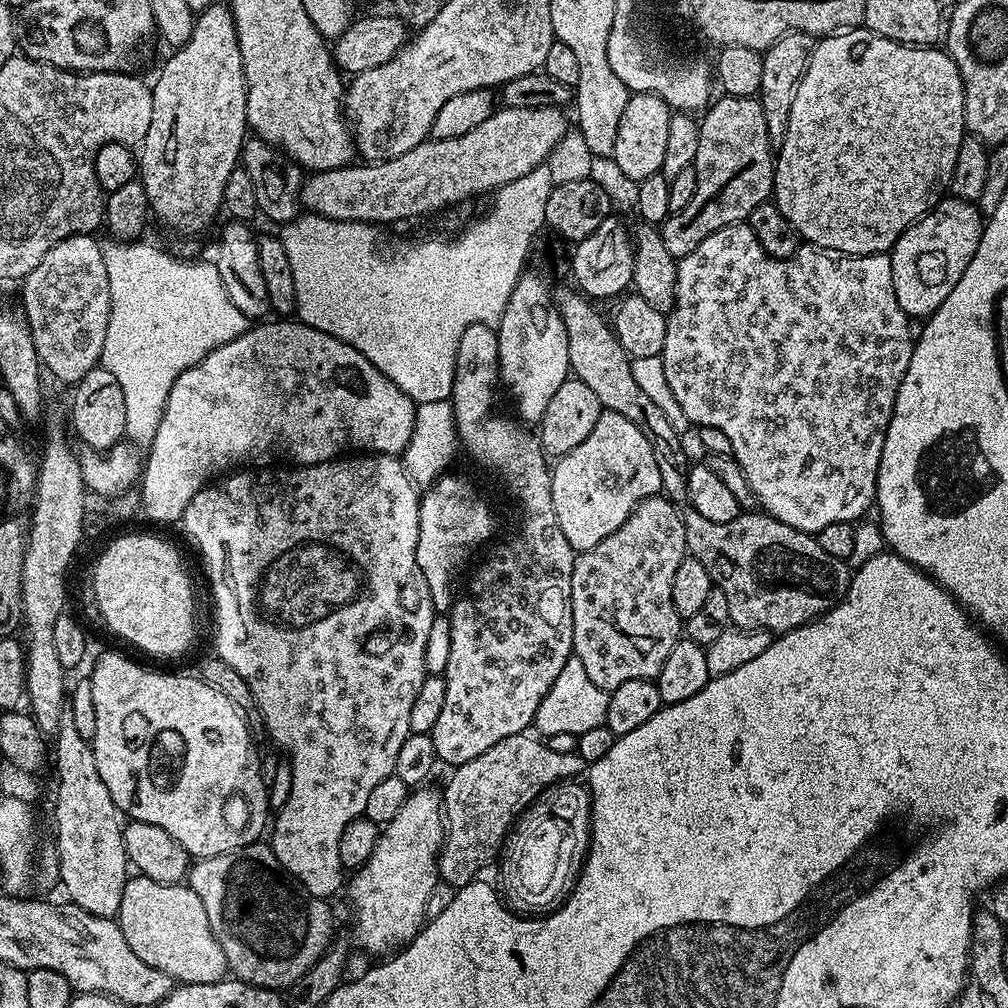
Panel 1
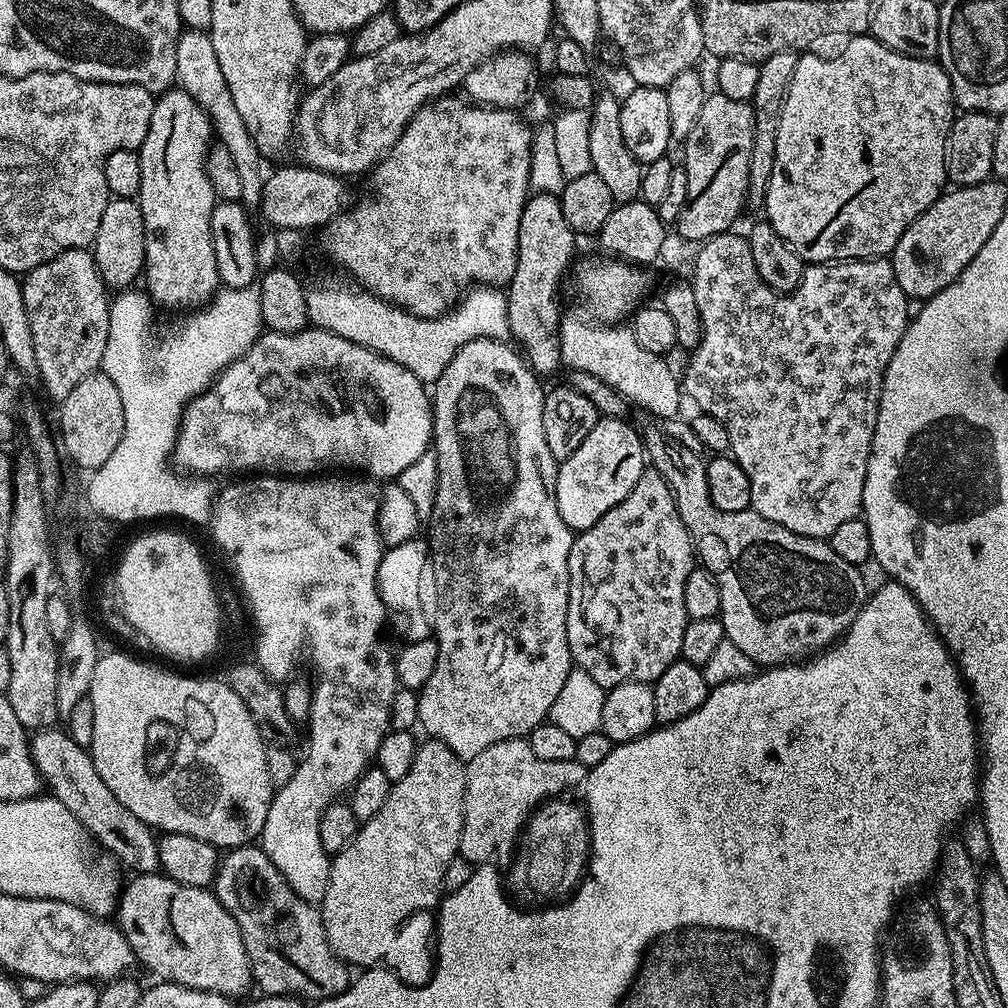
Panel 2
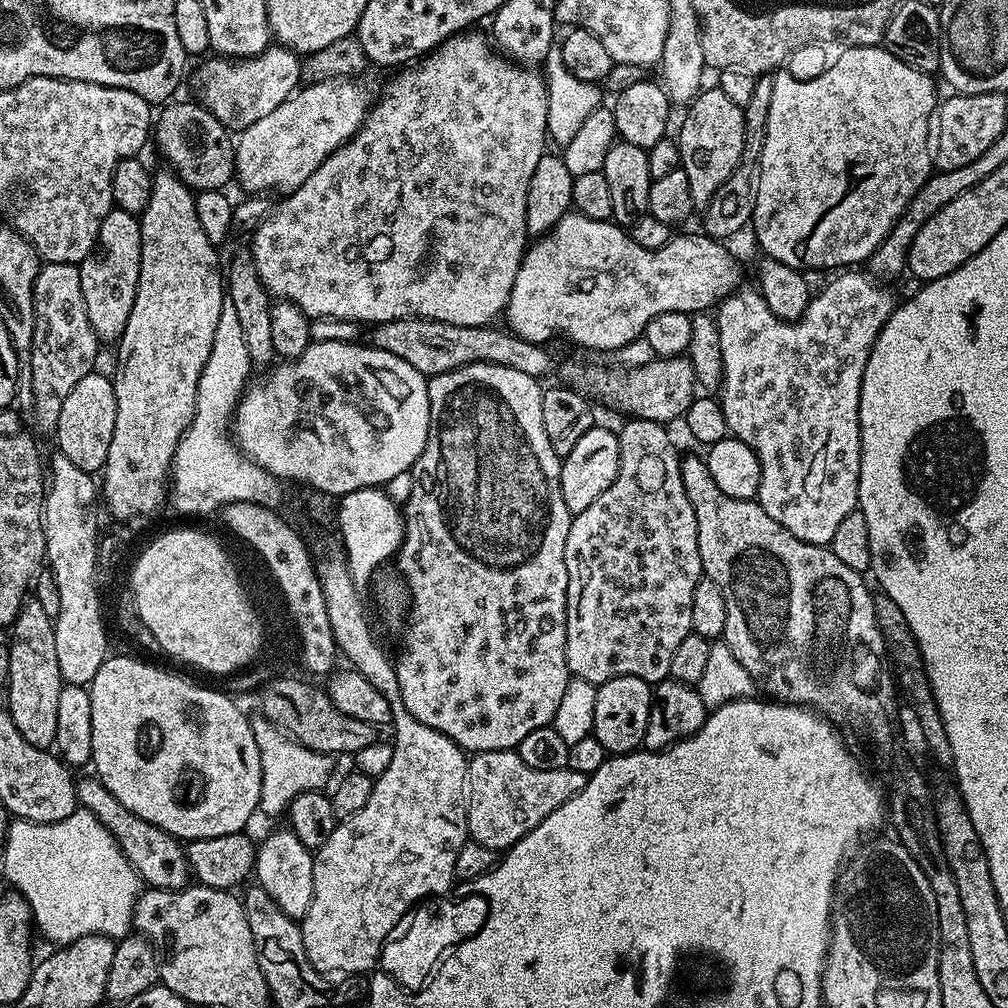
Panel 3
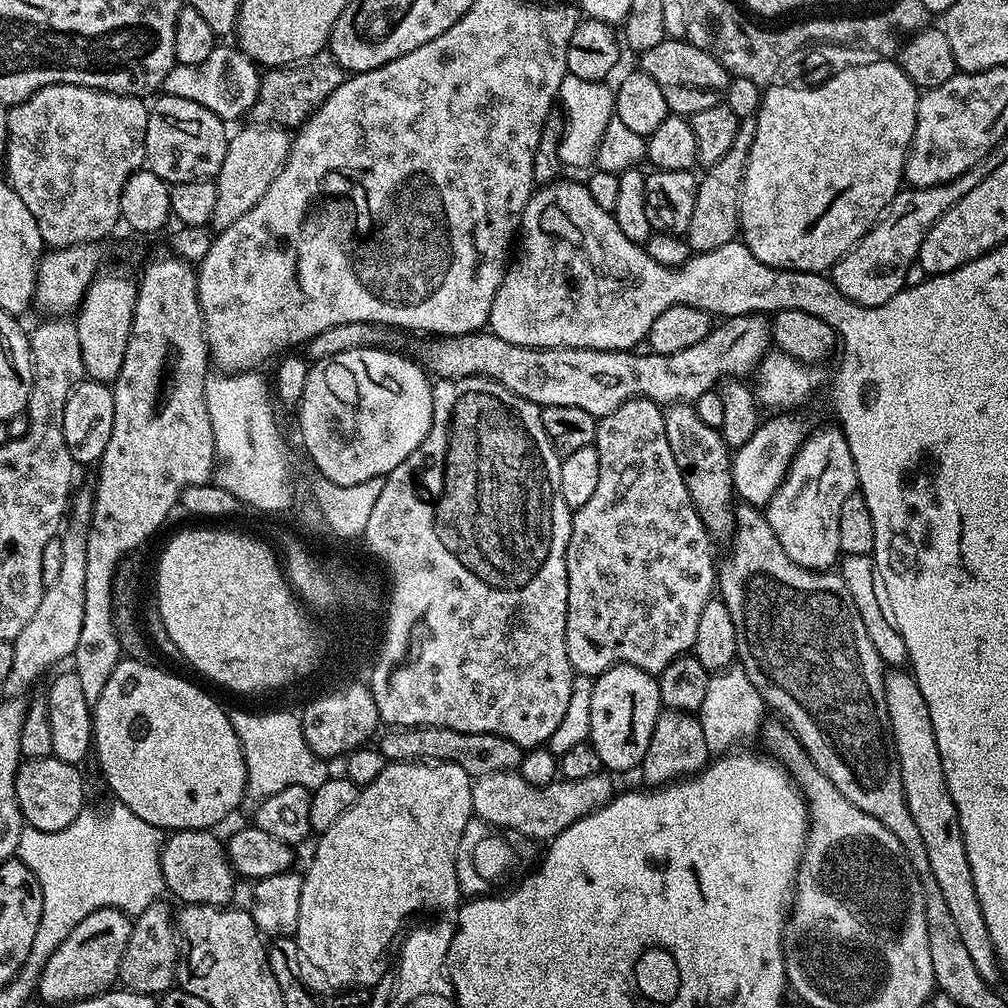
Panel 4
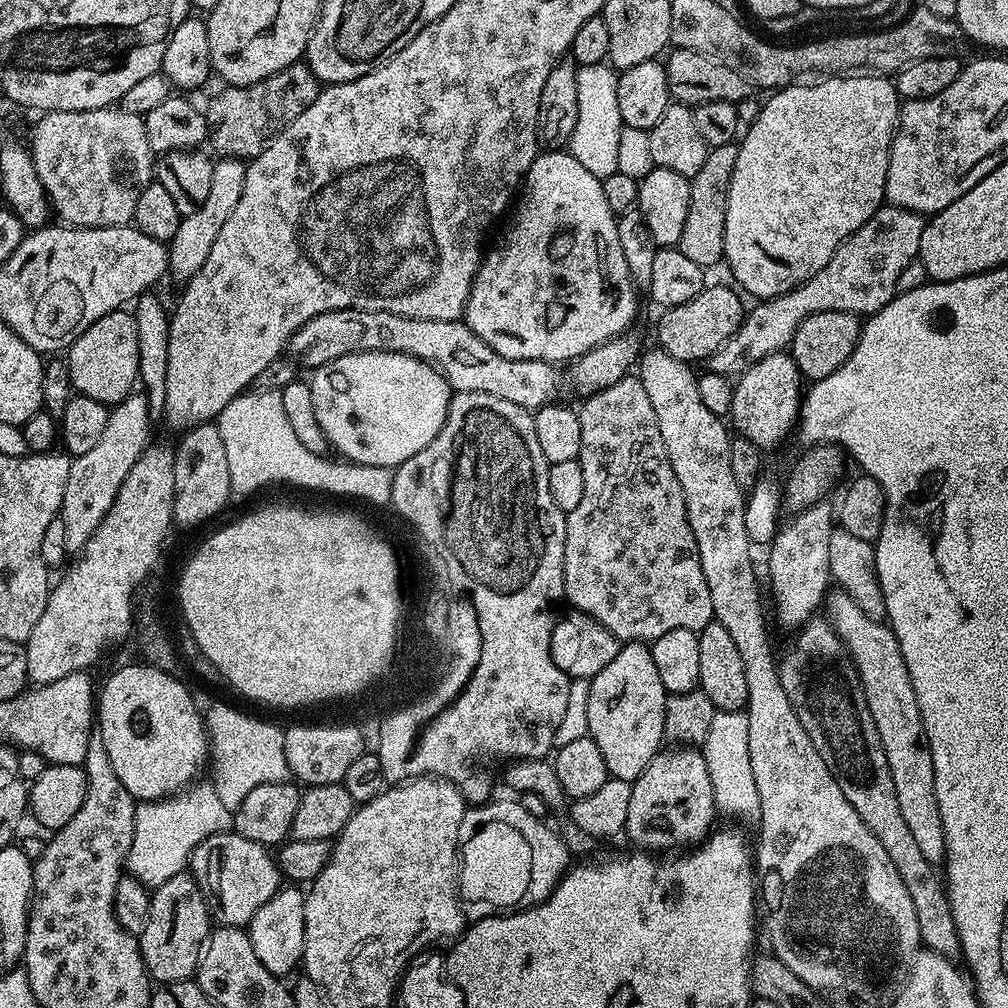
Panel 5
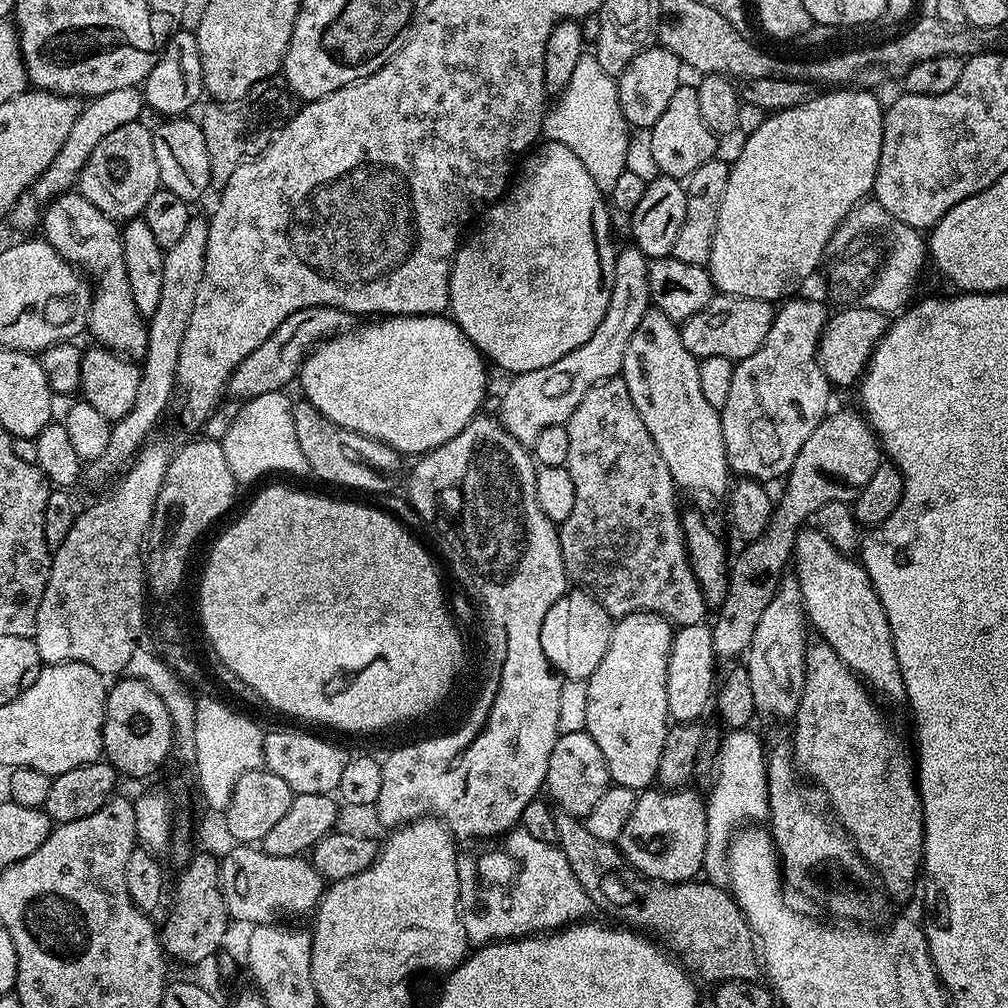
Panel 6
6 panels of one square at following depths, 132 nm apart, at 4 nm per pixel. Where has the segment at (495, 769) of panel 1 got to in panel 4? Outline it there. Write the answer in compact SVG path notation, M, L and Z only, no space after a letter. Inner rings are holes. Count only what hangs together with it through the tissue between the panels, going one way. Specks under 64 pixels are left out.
M519 771L491 772L475 777L472 782L472 811L475 819L496 830L513 828L532 840L551 842L574 822L589 816L594 810L607 804L614 795L611 775L603 771L590 774L590 778L565 780L557 778L552 784L539 788L526 782Z

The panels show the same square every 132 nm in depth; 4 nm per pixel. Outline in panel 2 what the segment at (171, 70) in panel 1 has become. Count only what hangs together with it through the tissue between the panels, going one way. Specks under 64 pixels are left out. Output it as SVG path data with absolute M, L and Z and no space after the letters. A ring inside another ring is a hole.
M169 90L157 99L150 130L138 150L142 162L138 203L146 241L142 284L153 305L195 310L221 287L210 234L210 218L218 201L206 167L213 144L212 121L190 94Z

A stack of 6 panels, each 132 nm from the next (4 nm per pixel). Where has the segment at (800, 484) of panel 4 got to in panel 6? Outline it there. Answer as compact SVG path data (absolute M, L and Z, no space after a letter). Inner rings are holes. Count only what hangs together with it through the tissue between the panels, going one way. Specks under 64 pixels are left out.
M785 575L770 606L766 606L766 611L762 613L746 653L746 667L750 674L750 687L754 693L757 713L764 715L765 712L780 720L787 716L788 719L795 717L804 689L804 659L810 643L807 631L809 629L806 627L800 586L795 575Z

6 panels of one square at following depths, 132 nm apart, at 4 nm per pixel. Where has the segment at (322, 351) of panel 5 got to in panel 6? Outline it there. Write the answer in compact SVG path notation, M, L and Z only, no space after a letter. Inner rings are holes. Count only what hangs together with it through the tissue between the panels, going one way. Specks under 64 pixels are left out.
M314 306L290 314L290 318L286 318L286 322L282 322L282 326L278 326L278 330L274 330L274 334L270 334L270 338L266 338L258 350L254 350L254 354L248 354L235 368L228 379L227 391L236 398L251 398L287 389L287 384L299 377L300 367L317 344L331 336L351 332L357 324L357 317L351 312L326 306Z

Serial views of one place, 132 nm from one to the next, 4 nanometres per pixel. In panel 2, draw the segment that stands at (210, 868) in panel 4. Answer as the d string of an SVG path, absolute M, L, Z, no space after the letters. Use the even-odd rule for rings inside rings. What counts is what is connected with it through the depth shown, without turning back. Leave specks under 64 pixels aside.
M56 726L42 728L33 731L30 736L32 761L38 770L41 781L46 785L47 791L55 800L62 802L62 806L66 806L66 810L70 810L70 814L74 814L74 818L78 818L78 822L83 826L84 831L95 843L97 840L114 859L121 860L129 868L129 873L155 873L160 868L157 833L147 824L143 824L135 814L130 814L130 810L126 810L126 806L122 806L122 802L118 802L118 798L114 798L114 794L110 794L106 782L102 782L98 770L94 770L91 751L85 745L74 742L74 738L69 736L67 731L60 729L59 732L58 729L59 727Z

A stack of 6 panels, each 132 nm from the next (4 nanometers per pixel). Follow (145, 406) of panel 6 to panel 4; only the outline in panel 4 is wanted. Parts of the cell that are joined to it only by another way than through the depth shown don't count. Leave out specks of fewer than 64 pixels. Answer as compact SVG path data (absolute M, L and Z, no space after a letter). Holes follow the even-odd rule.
M268 127L272 128L244 128L229 139L226 158L222 158L222 170L218 170L214 178L218 198L214 201L214 214L210 221L213 229L230 226L236 217L246 214L246 210L250 210L250 206L270 190L270 184L284 169L292 148L292 136L283 127ZM84 488L75 493L70 500L70 524L76 532L65 531L59 537L62 542L62 570L58 574L58 582L47 585L42 602L38 602L38 610L34 610L34 618L22 626L22 634L11 641L14 650L14 666L10 666L10 675L2 686L5 697L24 696L32 682L43 674L47 668L55 666L59 660L66 661L73 655L78 646L78 636L82 629L83 603L86 599L86 542L88 524L91 522L93 489Z

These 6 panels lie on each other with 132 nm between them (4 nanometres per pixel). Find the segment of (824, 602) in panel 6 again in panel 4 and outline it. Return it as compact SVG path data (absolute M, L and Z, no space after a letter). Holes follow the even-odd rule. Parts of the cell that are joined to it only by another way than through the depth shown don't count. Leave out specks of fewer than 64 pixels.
M908 670L889 671L884 678L884 689L892 745L902 774L902 790L906 794L906 806L910 806L910 818L914 818L918 834L922 834L922 843L926 845L930 874L934 874L938 881L942 898L954 917L962 943L966 945L978 974L982 974L987 984L999 985L1002 979L1000 959L996 956L994 942L990 942L982 906L978 906L978 890L974 890L974 874L970 874L970 858L966 858L966 842L962 838L958 810L946 786L946 774L942 774L942 758L938 758L938 741L934 738L934 722L930 722L926 698L922 698L922 690L918 690L918 682Z

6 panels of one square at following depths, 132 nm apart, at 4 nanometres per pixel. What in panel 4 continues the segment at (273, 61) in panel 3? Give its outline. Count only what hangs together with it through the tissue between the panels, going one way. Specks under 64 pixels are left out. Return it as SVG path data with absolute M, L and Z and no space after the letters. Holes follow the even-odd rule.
M218 46L206 58L206 62L197 64L175 64L166 74L162 85L163 95L174 98L190 98L190 102L198 102L198 106L206 106L216 117L225 122L236 120L255 109L260 98L262 72L257 64L239 47L224 48Z

